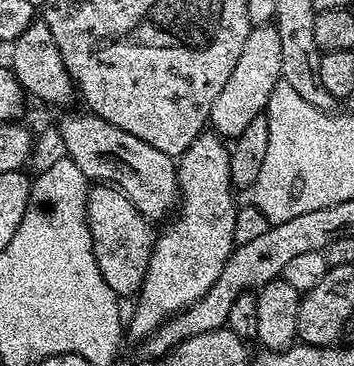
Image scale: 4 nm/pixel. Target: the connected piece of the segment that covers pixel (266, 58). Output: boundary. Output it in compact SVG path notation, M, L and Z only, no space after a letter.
M256 24L251 27L248 38L244 38L244 50L236 58L236 70L232 78L224 82L216 102L212 102L209 127L223 138L233 138L248 127L252 118L263 115L272 90L282 79L282 59L280 58L280 34L277 24Z

